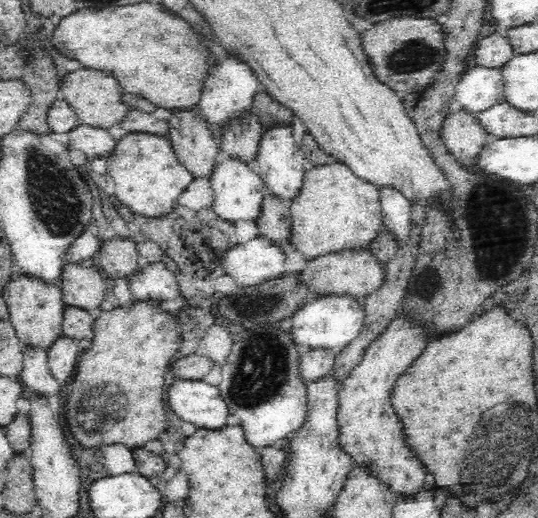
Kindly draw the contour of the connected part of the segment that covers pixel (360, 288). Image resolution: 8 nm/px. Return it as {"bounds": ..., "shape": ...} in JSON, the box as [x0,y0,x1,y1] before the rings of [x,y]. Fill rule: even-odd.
{"bounds":[300,246,385,299],"shape":[[[369,246],[324,254],[308,261],[306,267],[300,272],[301,281],[310,286],[316,295],[353,294],[355,298],[361,299],[383,284],[385,273],[385,263],[378,259]]]}

